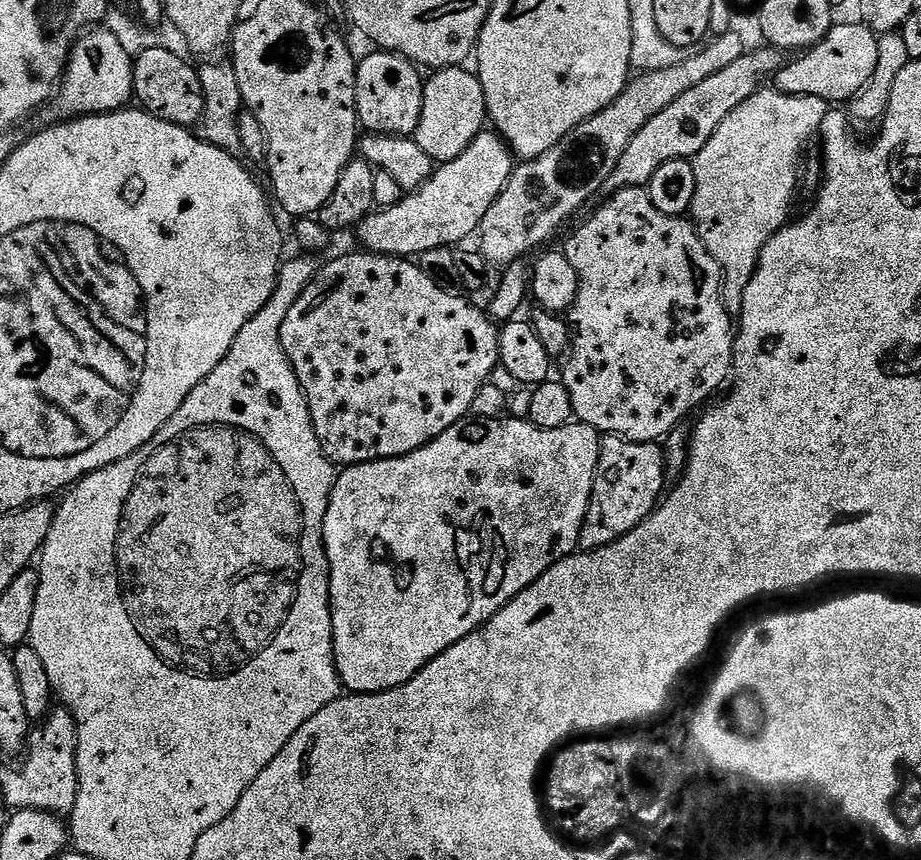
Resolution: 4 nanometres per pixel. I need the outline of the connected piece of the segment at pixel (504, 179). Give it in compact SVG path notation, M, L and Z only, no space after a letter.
M485 130L474 138L474 142L458 158L439 165L432 177L415 192L409 192L394 206L368 213L368 217L358 226L358 240L369 253L401 258L419 258L426 250L460 246L467 236L475 237L480 231L480 223L495 200L502 194L514 169L514 153L499 132Z

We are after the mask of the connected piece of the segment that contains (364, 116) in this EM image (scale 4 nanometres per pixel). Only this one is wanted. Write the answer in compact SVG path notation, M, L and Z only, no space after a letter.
M372 50L356 65L356 119L365 133L412 136L422 118L425 77L411 60L396 52Z

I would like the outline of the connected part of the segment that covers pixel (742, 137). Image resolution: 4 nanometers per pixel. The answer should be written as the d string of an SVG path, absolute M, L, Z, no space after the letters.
M761 90L746 98L734 114L729 114L722 121L722 126L714 130L714 138L710 138L710 142L706 142L700 153L691 159L694 166L694 202L690 219L696 226L700 241L714 262L718 262L722 273L724 305L733 318L740 315L746 286L750 286L750 278L754 278L754 270L766 242L770 242L770 238L774 238L776 231L789 223L793 215L792 199L796 196L796 183L800 180L800 159L808 143L821 135L828 115L830 106L822 98Z

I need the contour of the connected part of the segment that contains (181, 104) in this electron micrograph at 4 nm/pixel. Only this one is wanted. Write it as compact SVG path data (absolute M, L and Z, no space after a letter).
M148 48L133 63L134 100L143 111L186 129L199 125L204 91L199 71L168 48Z

